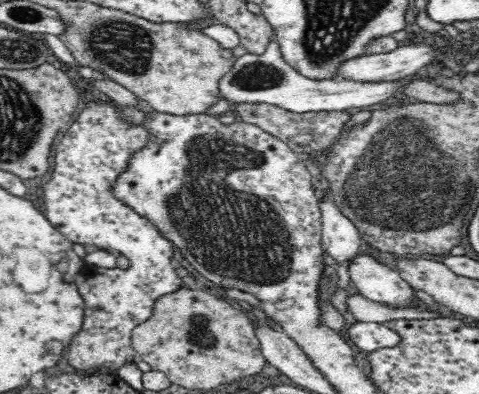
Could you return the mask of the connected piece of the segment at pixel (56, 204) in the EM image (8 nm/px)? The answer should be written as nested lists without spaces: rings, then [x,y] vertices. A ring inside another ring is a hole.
[[[92,97],[86,101],[84,109],[80,109],[78,119],[70,123],[66,135],[62,135],[62,141],[56,147],[56,167],[52,173],[52,179],[44,187],[44,211],[46,217],[56,225],[72,243],[84,243],[84,245],[96,245],[108,253],[124,255],[130,259],[130,269],[100,269],[96,265],[86,263],[78,277],[76,277],[76,289],[84,301],[84,313],[82,313],[82,327],[68,345],[64,347],[64,357],[68,363],[80,373],[86,369],[96,367],[108,367],[118,371],[126,361],[136,361],[136,353],[132,349],[130,337],[132,331],[150,319],[154,301],[158,297],[164,297],[164,293],[170,293],[178,287],[182,287],[180,277],[172,269],[172,241],[164,237],[164,233],[148,219],[142,217],[132,205],[128,205],[122,197],[116,195],[116,183],[122,175],[126,175],[132,169],[132,161],[138,153],[150,147],[152,143],[152,129],[148,125],[134,125],[132,121],[122,119],[120,105],[112,99],[98,99]]]

